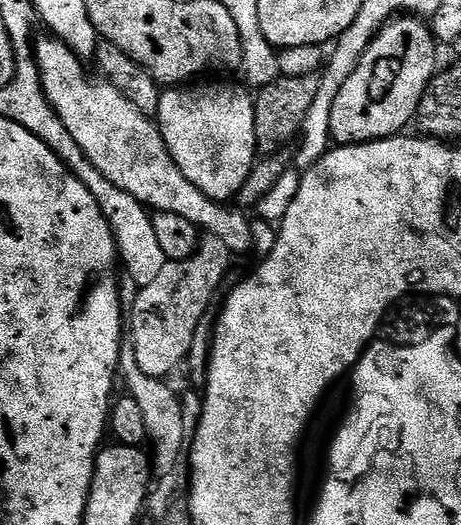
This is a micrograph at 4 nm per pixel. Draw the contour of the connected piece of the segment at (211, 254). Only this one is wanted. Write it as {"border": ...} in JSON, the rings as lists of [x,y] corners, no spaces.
{"border":[[[212,236],[202,237],[197,250],[182,262],[166,261],[163,272],[151,284],[140,287],[134,300],[132,349],[137,352],[139,368],[147,376],[168,379],[183,363],[191,352],[191,340],[195,340],[195,328],[199,320],[210,313],[209,305],[217,294],[217,289],[225,282],[231,255],[223,240]]]}

